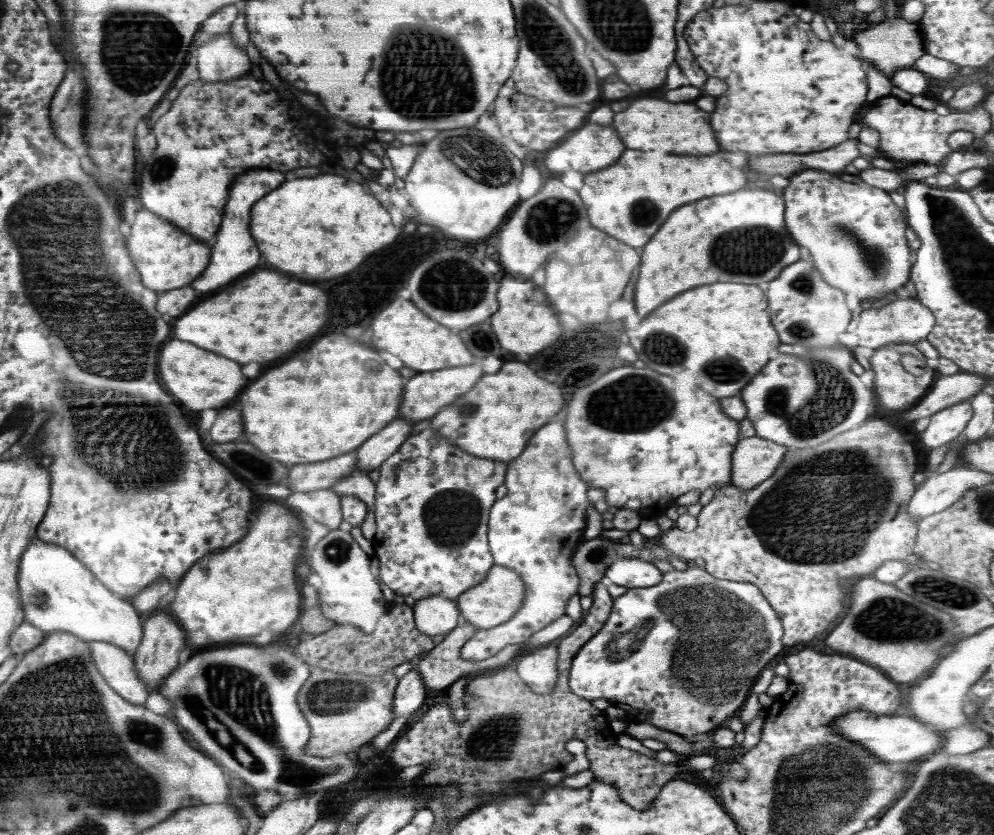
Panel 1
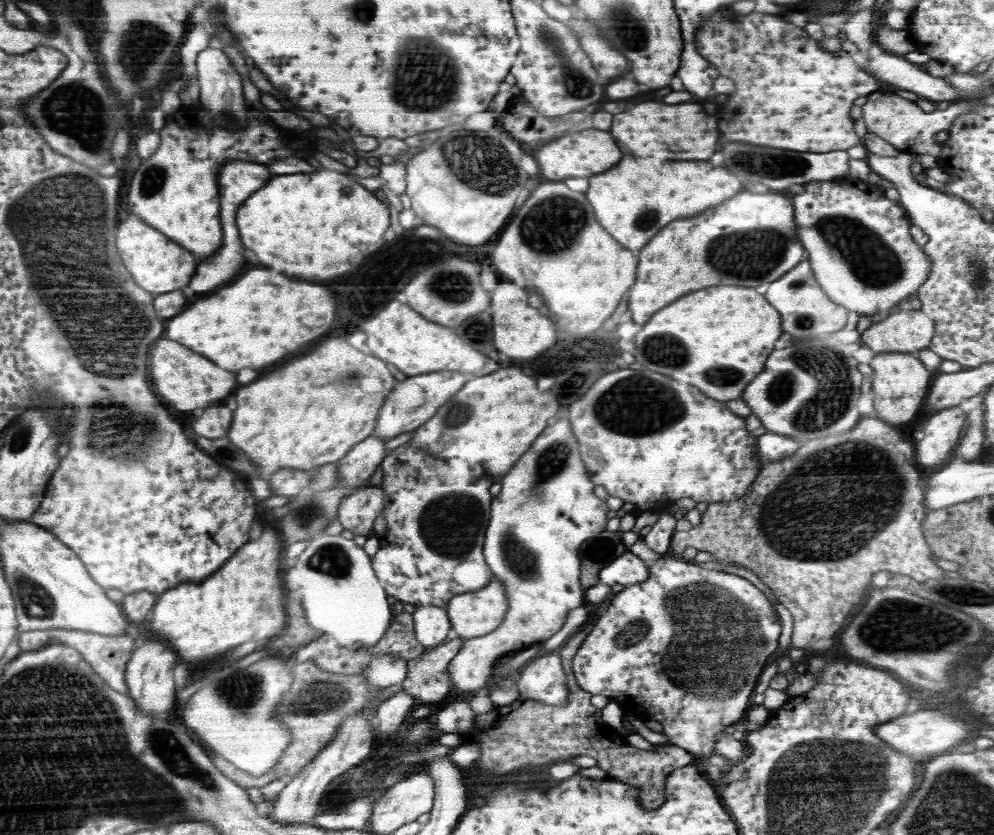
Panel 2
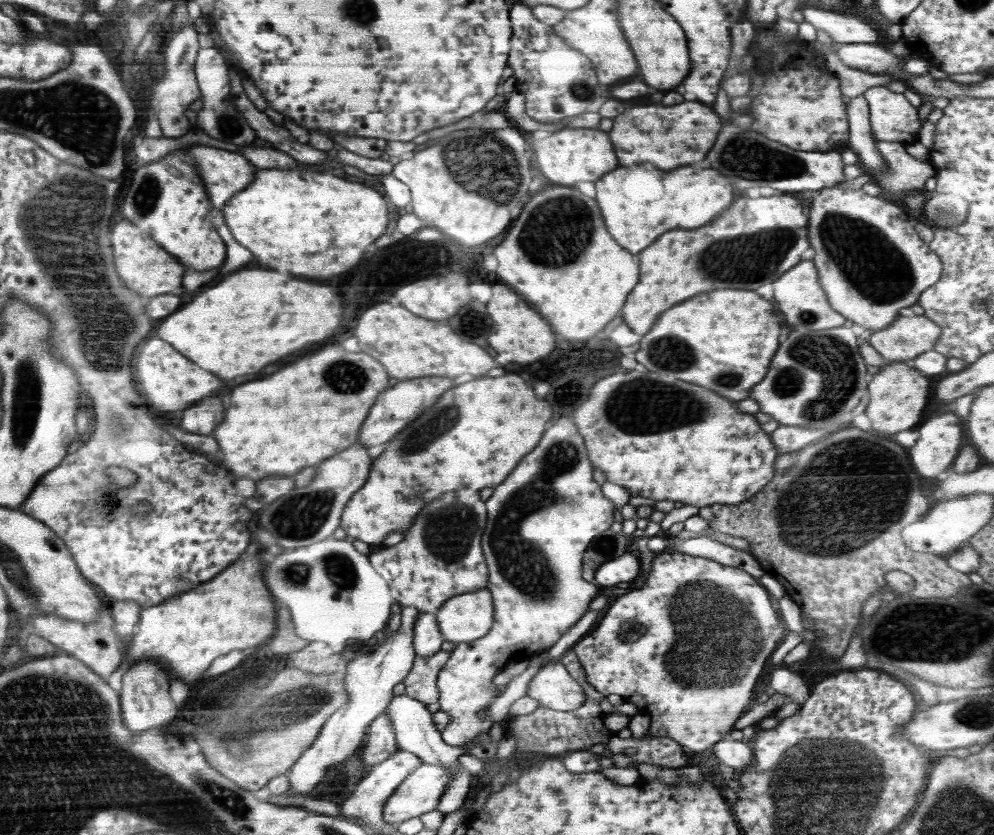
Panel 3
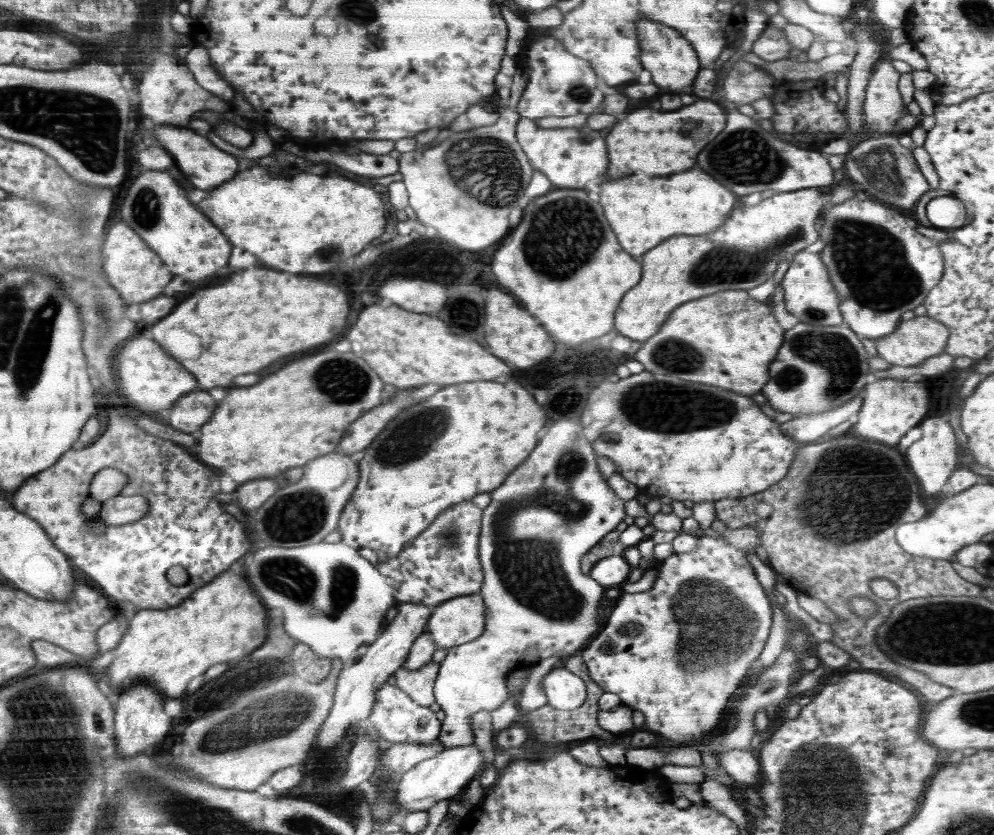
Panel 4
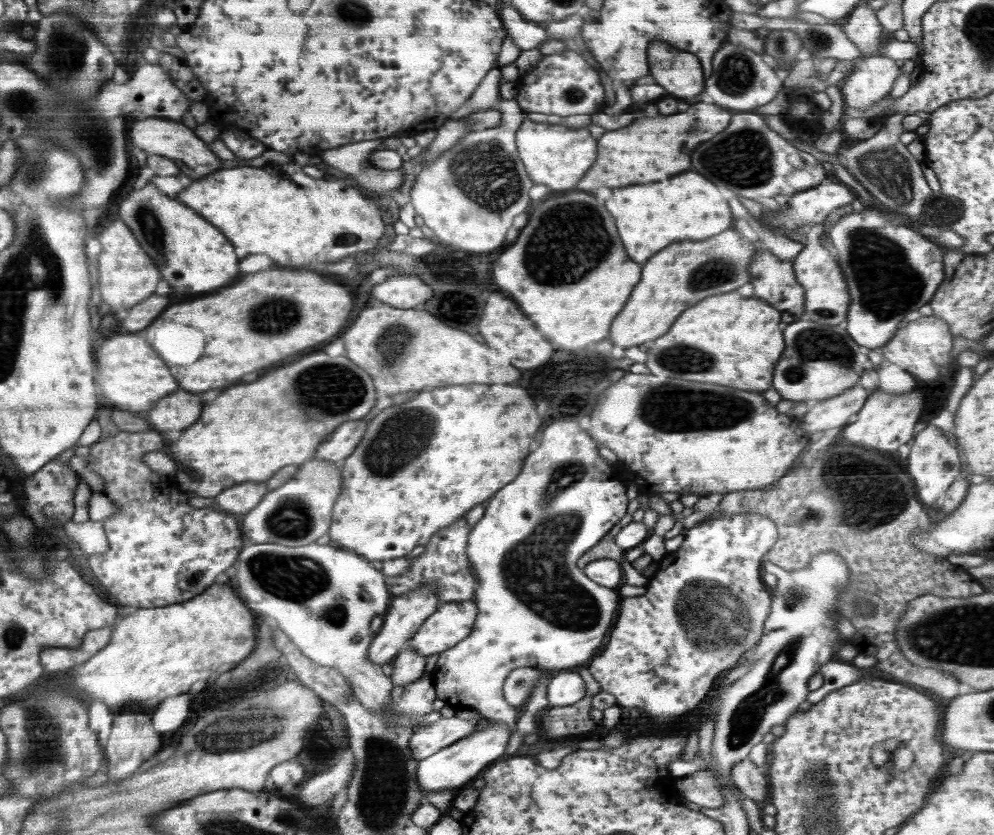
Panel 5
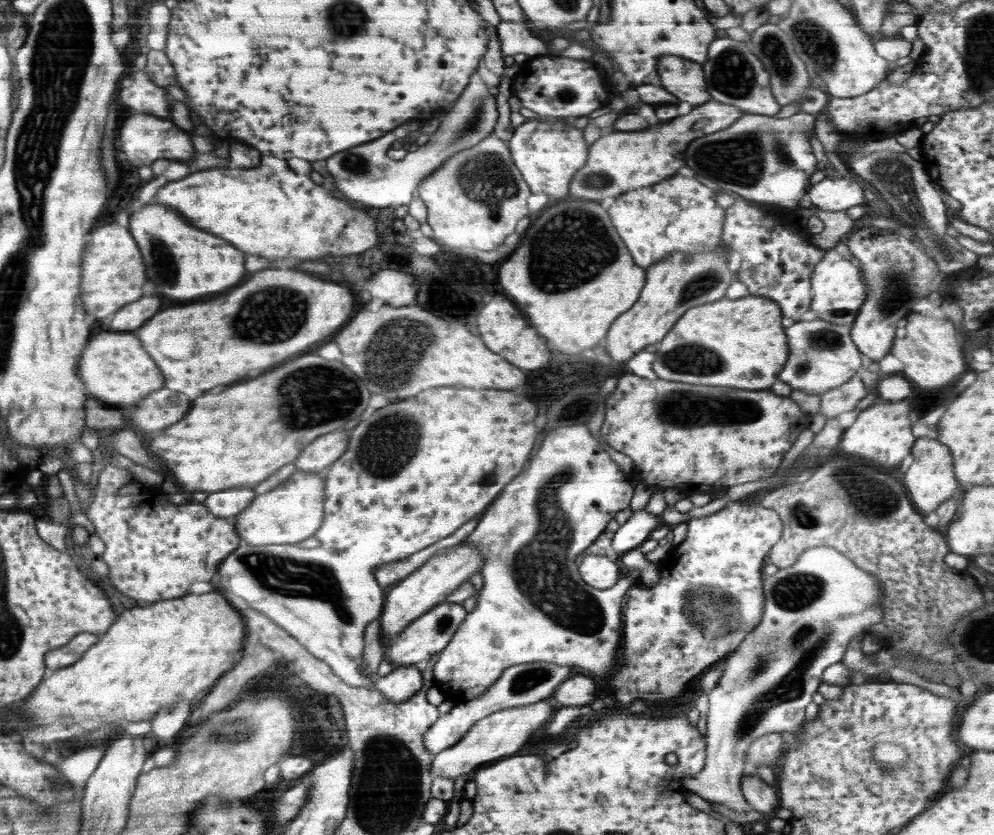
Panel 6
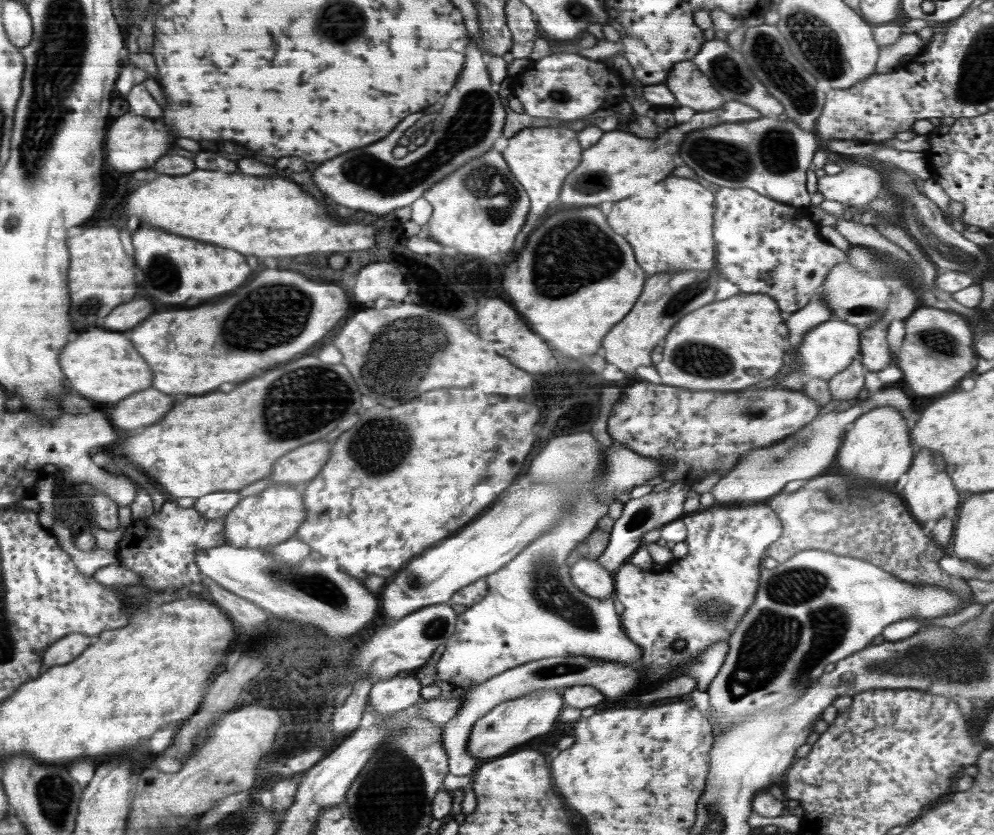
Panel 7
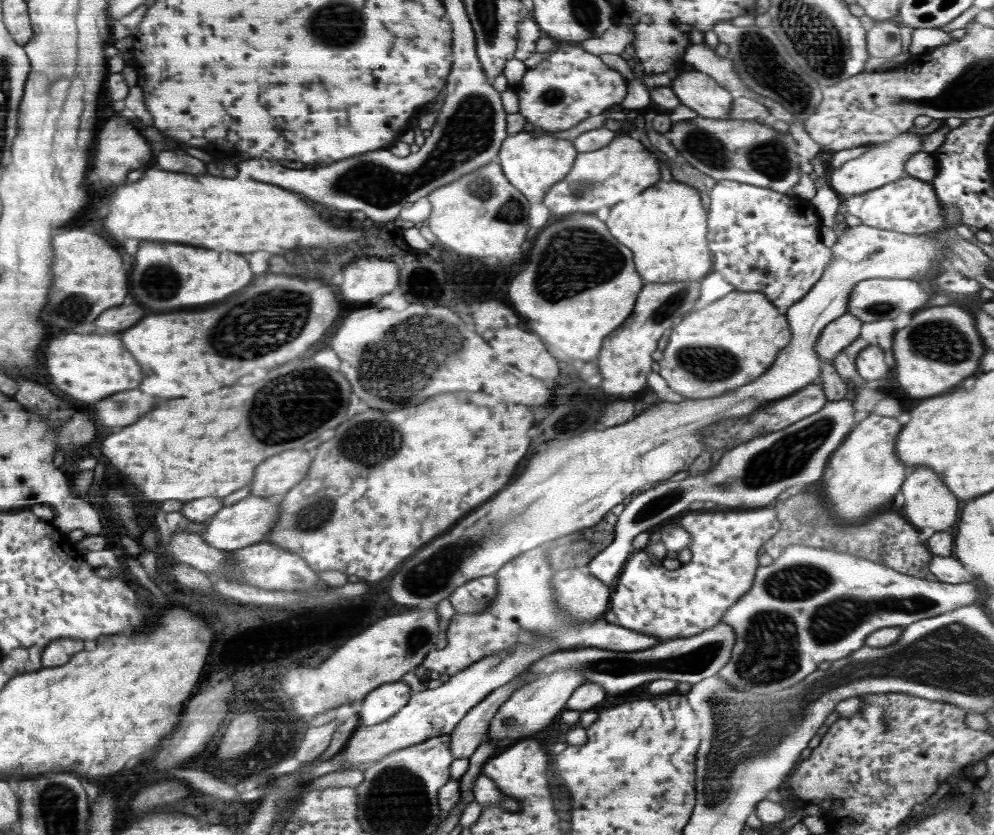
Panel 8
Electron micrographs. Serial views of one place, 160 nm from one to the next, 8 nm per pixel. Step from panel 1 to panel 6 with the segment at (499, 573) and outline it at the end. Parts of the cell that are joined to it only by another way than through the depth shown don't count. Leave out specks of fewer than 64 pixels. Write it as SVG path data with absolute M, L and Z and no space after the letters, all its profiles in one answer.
M444 602L436 605L434 609L412 621L398 636L389 640L385 646L384 658L394 666L423 665L433 654L448 646L454 633L466 619L466 614L463 606L456 603Z

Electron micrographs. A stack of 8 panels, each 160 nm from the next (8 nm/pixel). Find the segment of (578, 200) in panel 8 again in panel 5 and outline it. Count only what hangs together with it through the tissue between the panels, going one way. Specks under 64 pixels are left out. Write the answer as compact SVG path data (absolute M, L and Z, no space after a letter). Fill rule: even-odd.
M709 100L690 106L686 112L672 116L654 116L654 118L638 118L622 130L606 132L598 140L598 158L594 166L581 178L577 184L578 190L595 192L598 188L622 188L632 184L646 184L670 178L678 172L688 170L690 166L676 166L678 154L692 154L692 150L722 132L731 121L733 112L714 105ZM706 102L706 104L704 104ZM654 166L658 172L654 172Z

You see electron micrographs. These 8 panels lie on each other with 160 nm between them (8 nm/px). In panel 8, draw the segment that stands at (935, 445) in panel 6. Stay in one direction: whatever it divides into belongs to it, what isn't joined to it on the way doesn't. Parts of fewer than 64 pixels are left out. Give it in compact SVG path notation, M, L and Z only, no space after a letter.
M916 468L908 474L902 485L904 504L901 513L915 528L933 528L935 532L950 528L958 520L958 500L956 496L940 482L938 474L928 468Z

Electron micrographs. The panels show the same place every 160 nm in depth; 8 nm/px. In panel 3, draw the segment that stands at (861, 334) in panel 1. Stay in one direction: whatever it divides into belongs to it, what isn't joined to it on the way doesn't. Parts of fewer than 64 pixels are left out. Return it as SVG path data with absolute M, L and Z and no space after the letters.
M926 315L899 316L890 326L874 331L867 341L882 355L885 361L902 362L904 360L910 363L916 356L932 350L941 332L942 329Z

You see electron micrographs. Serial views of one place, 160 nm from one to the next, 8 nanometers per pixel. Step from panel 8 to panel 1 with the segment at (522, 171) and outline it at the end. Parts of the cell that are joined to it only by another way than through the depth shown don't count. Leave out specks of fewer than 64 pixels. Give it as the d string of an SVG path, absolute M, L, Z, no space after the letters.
M586 124L581 126L579 130L576 130L574 134L566 137L566 140L556 146L554 150L550 150L546 154L546 164L542 166L548 166L550 172L566 172L566 170L577 170L582 174L594 172L600 170L600 168L606 168L610 164L616 162L616 158L624 152L624 144L620 142L616 130L612 126L602 126L602 124Z

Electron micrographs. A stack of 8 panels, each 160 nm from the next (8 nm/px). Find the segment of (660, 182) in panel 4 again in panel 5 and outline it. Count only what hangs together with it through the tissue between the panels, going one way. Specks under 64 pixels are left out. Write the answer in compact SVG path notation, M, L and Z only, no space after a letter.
M684 172L666 182L650 182L640 186L624 186L612 190L612 196L606 201L606 208L612 214L618 226L618 232L628 256L638 264L644 264L653 254L678 241L705 241L723 233L728 227L734 227L734 217L729 203L716 184L700 176L698 172Z

